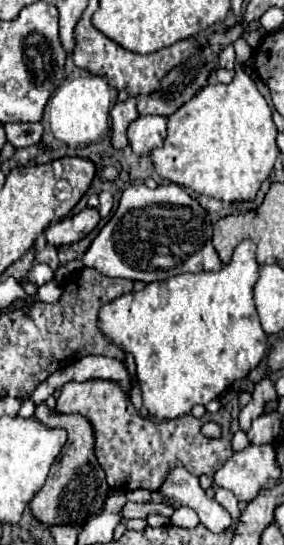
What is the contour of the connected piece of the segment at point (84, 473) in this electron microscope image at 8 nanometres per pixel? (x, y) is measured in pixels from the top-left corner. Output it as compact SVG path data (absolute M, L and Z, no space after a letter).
M46 404L36 406L34 418L48 428L64 428L68 434L66 446L60 452L58 460L52 464L52 472L48 474L48 480L44 488L34 496L30 502L30 510L34 518L46 526L58 526L58 524L80 524L84 522L92 512L98 512L104 508L108 482L104 476L104 470L100 468L96 456L94 456L94 432L90 422L80 414L58 414L50 410Z

